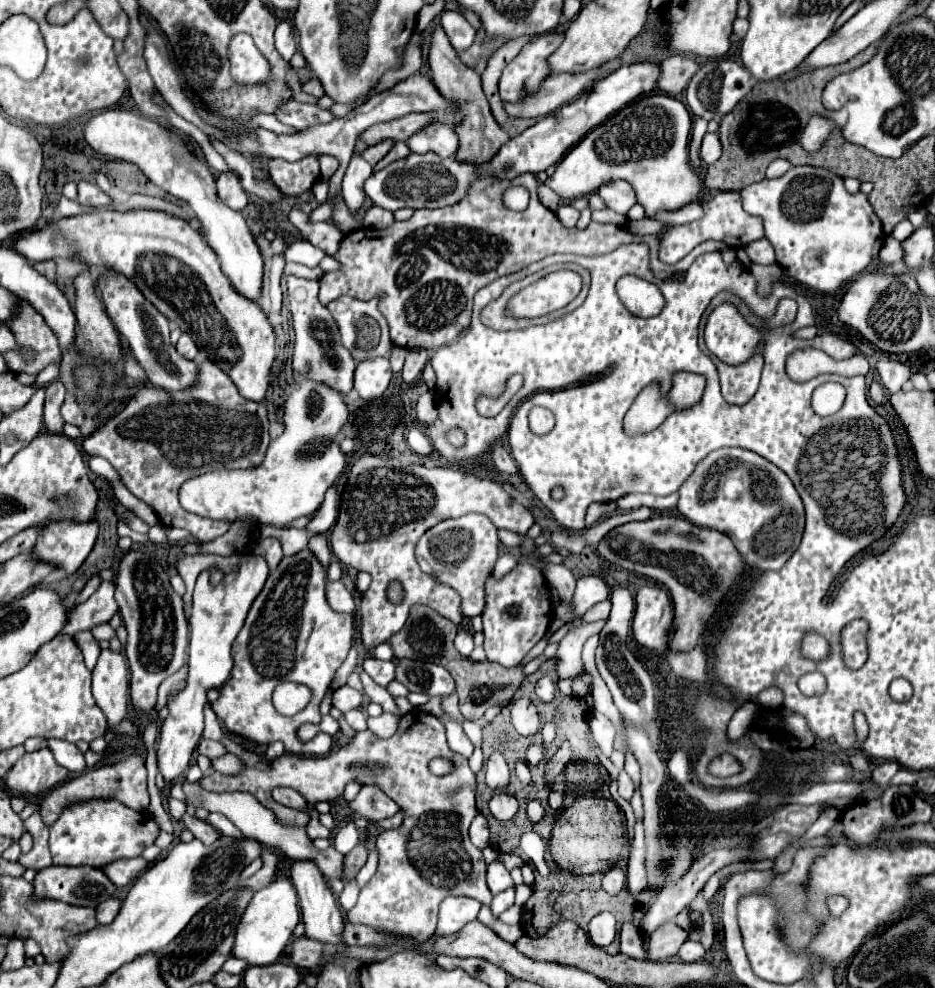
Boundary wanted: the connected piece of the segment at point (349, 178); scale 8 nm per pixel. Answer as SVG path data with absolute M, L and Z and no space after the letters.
M357 142L355 154L349 162L349 168L343 176L343 198L347 202L347 208L351 214L357 214L359 210L363 210L363 202L367 198L363 186L365 180L371 176L371 164L367 164L363 158L359 158L359 150L365 150L367 146L361 146L361 142Z

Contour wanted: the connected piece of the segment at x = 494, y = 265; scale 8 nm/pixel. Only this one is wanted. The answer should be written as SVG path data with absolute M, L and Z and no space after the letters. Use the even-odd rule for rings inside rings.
M525 174L525 176L521 176L521 178L515 178L513 182L497 182L497 180L493 180L493 178L479 178L479 180L471 186L471 190L469 190L469 194L465 196L465 200L463 200L463 202L457 202L455 206L439 208L439 210L415 210L415 214L413 214L409 220L397 222L397 226L391 226L389 230L359 228L359 230L347 234L347 236L343 238L343 242L341 242L341 248L339 248L337 256L335 256L335 260L339 260L339 262L343 264L343 268L337 270L337 272L327 272L327 274L321 278L321 282L319 282L319 286L321 286L321 290L319 290L319 300L321 300L323 304L327 304L327 302L337 300L339 296L345 296L345 294L347 294L347 296L353 296L353 298L357 298L357 300L371 300L371 298L379 296L379 310L385 314L385 318L387 318L387 322L389 322L389 330L391 330L391 340L393 340L393 344L397 344L397 346L401 346L401 348L427 348L427 350L429 350L429 348L439 348L439 346L443 346L443 344L453 342L453 340L469 326L469 322L471 322L471 304L473 304L475 292L477 292L479 288L491 284L493 280L497 280L497 278L501 278L501 276L505 276L505 274L517 272L517 270L521 270L525 264L529 266L529 264L533 264L533 262L537 262L537 260L541 260L541 258L545 258L545 256L549 256L549 254L555 254L555 252L571 252L571 254L585 254L585 256L589 256L589 254L607 254L609 250L615 250L617 246L627 244L627 230L621 228L621 226L615 226L615 224L591 222L585 230L579 230L579 228L565 228L565 226L559 222L559 218L557 218L555 212L551 212L551 210L547 210L545 206L541 206L541 202L537 200L537 186L539 186L539 182L537 182L537 178L535 178L533 174ZM511 186L523 186L523 188L529 190L531 200L529 200L527 210L515 212L515 210L509 210L509 208L503 204L503 194L505 194L505 190L509 190Z

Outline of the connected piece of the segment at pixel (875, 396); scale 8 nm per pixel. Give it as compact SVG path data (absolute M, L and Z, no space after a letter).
M877 382L871 384L871 388L869 388L869 398L871 398L875 404L889 404L889 398L887 398L887 394L885 394L885 388L883 388L881 384L877 384Z

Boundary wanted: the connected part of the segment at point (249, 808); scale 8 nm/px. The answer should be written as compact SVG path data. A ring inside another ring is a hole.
M183 782L183 792L187 796L187 812L195 814L197 808L205 808L207 812L221 812L225 814L245 836L259 840L261 844L269 846L269 848L279 848L283 850L289 858L313 858L323 874L341 874L341 864L343 864L343 856L339 852L333 850L317 850L311 842L311 838L307 836L307 826L297 826L297 824L283 824L273 810L269 810L267 806L261 806L261 802L249 794L249 792L207 792L201 788L199 782Z

